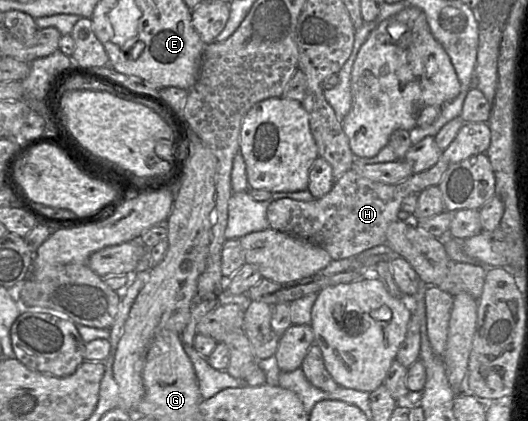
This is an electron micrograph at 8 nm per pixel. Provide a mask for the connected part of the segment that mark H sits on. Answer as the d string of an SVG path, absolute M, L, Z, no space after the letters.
M464 123L431 168L397 184L371 181L350 169L335 181L332 189L322 198L309 202L282 198L272 202L267 209L270 228L322 247L333 260L355 257L365 250L386 244L387 229L398 220L398 212L405 197L419 194L430 186L437 186L449 166L473 155L486 153L490 141L491 131L487 123Z

